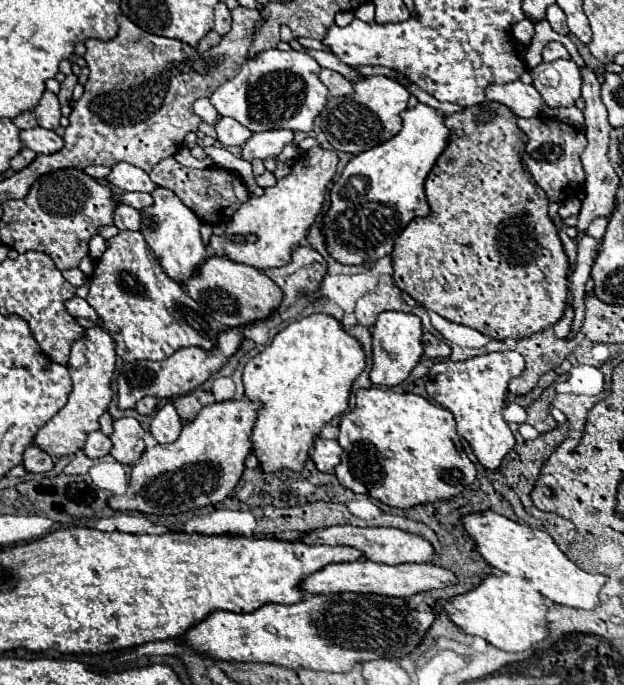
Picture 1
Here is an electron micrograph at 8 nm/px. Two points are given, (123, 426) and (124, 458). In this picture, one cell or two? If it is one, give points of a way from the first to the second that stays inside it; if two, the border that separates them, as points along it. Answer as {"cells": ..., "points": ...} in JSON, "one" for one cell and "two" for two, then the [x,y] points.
{"cells":"one","points":[[125,440]]}

